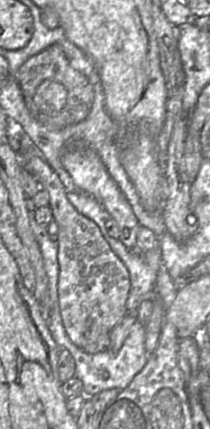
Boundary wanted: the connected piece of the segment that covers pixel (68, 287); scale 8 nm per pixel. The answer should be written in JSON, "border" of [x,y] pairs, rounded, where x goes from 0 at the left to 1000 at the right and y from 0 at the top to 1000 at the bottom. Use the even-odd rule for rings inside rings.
{"border":[[[114,319],[114,354],[86,357],[105,392],[133,399],[186,427],[190,438],[233,452],[233,483],[252,513],[276,522],[276,702],[295,753],[333,795],[381,814],[448,800],[557,760],[605,732],[605,697],[619,678],[614,634],[586,611],[529,583],[467,527],[376,497],[319,464],[319,443],[271,403],[195,364],[190,350]]]}

